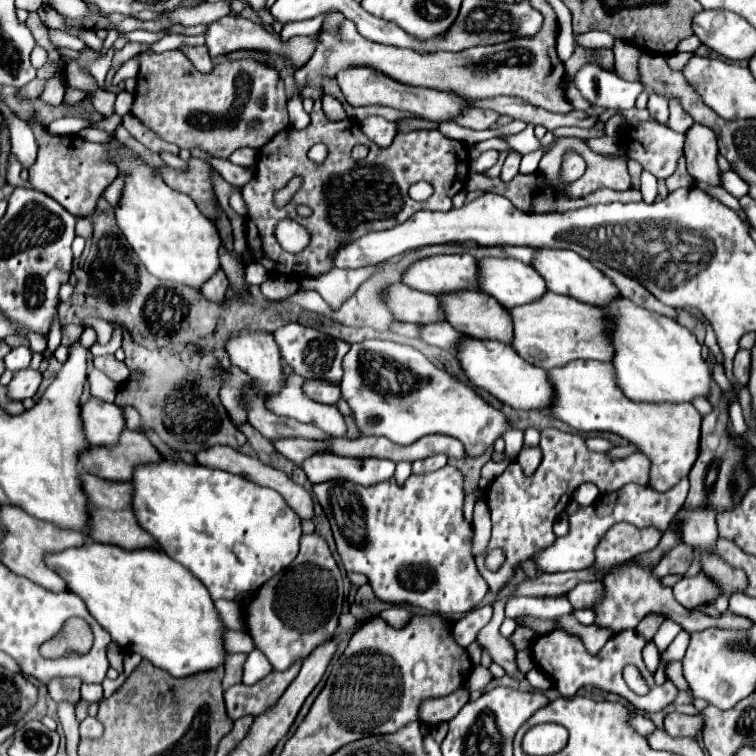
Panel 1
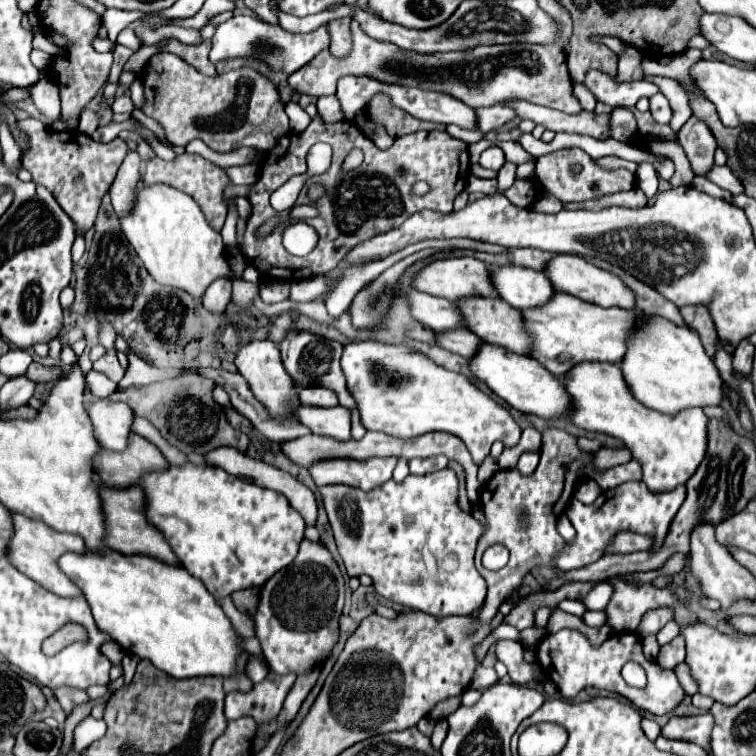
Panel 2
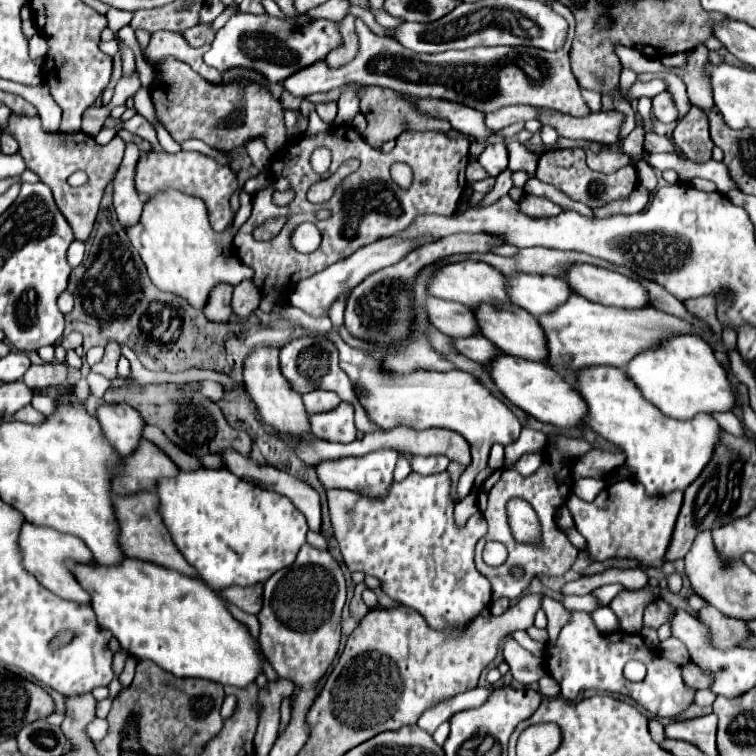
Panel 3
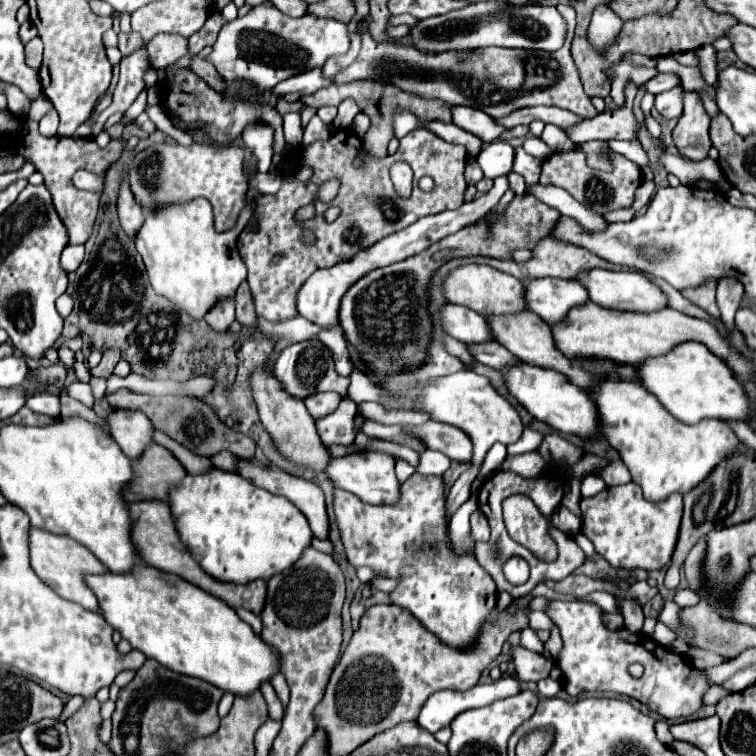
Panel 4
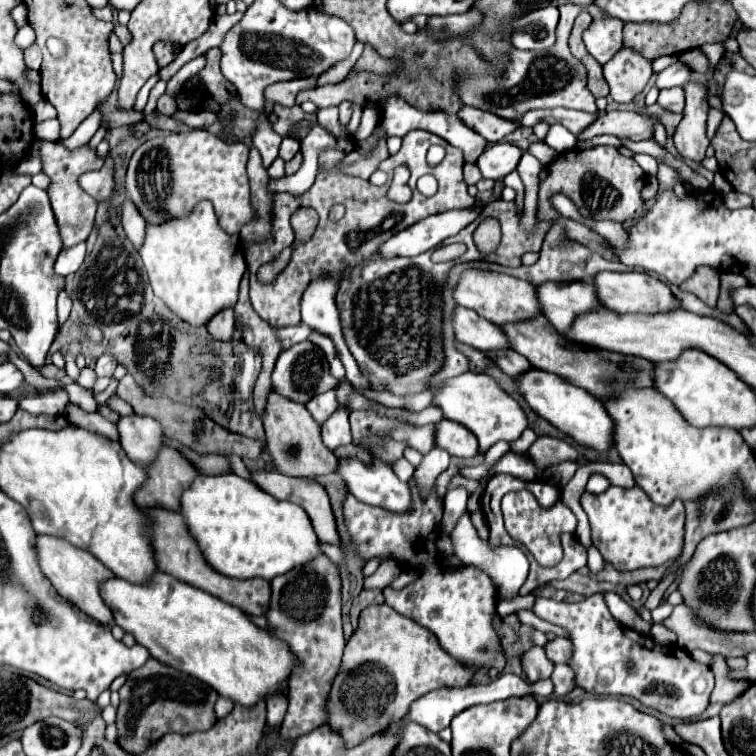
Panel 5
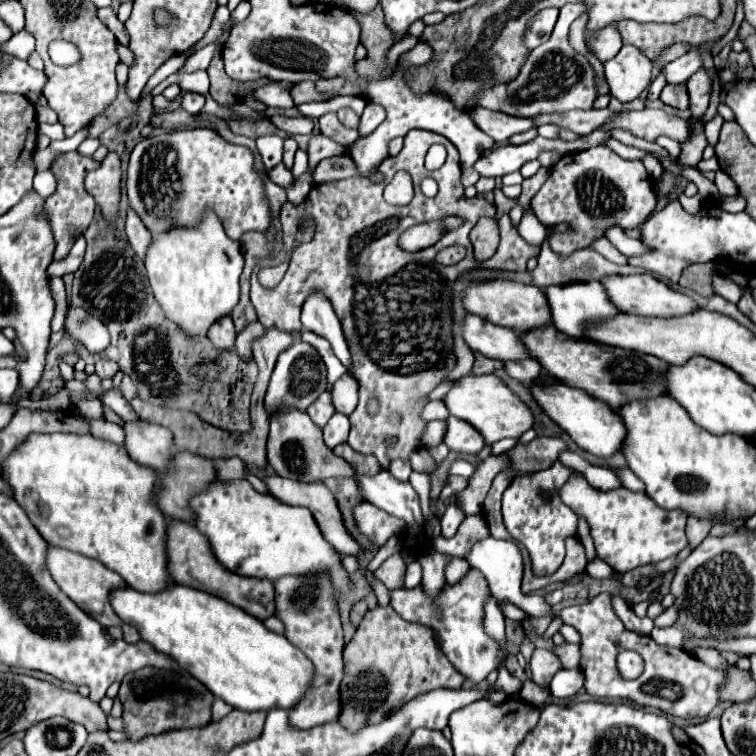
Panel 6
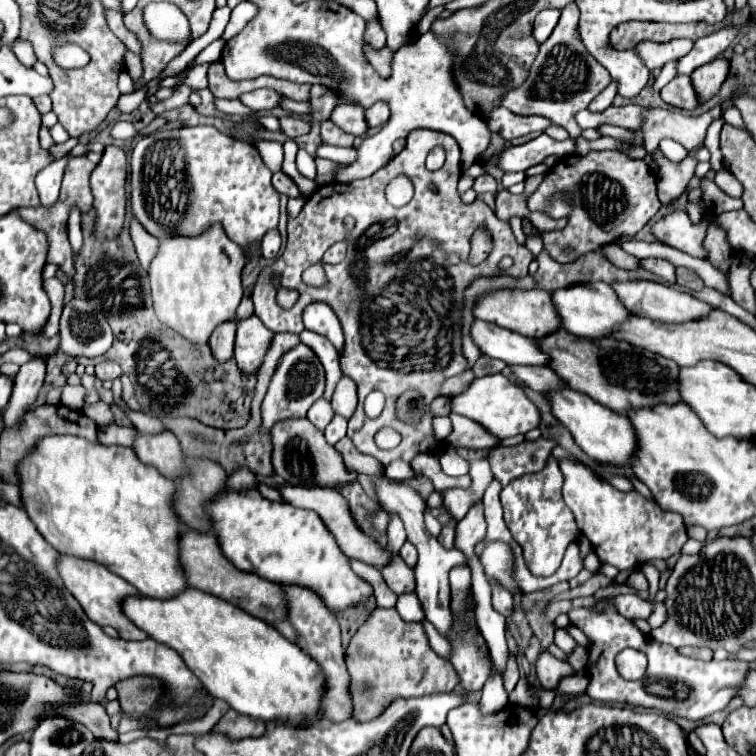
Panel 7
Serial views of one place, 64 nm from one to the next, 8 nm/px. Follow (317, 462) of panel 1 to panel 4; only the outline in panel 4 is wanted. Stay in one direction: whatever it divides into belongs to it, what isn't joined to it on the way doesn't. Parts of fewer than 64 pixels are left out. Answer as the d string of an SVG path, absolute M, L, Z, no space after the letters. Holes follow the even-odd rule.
M370 450L366 454L332 458L330 464L326 466L324 474L334 484L334 488L348 490L348 492L360 496L360 500L364 500L368 504L394 504L398 500L398 496L400 496L398 494L400 484L398 484L396 476L394 476L394 462L396 462L396 458L392 454Z

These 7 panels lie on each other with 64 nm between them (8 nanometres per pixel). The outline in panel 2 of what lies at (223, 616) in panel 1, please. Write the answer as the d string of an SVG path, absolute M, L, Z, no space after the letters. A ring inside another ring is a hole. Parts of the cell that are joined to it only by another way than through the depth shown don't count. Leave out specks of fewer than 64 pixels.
M222 598L222 600L218 600L218 604L224 610L224 614L232 620L234 630L238 630L240 636L246 636L246 638L254 636L254 620L252 620L252 616L240 612L230 598Z

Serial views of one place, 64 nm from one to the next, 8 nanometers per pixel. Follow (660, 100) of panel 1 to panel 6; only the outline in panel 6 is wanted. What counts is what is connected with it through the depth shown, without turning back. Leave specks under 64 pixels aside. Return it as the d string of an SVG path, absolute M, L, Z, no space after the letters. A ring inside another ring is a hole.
M668 84L664 86L662 94L660 94L660 100L672 108L678 108L678 110L688 110L688 92L686 92L686 84Z

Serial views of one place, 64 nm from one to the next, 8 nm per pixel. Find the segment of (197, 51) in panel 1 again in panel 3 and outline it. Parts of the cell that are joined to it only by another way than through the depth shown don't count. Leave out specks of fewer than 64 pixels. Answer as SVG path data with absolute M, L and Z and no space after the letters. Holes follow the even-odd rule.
M156 32L152 34L152 40L148 44L148 48L144 50L144 56L150 64L160 62L160 58L166 56L174 56L182 62L188 62L188 66L192 66L200 76L204 76L210 82L220 82L222 76L216 68L204 64L202 56L208 52L210 44L204 44L200 48L192 48L180 34L176 32Z

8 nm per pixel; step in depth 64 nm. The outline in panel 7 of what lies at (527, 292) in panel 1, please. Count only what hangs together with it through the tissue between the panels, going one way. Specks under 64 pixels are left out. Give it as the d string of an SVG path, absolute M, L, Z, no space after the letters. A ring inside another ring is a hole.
M588 282L588 284L576 284L554 290L552 302L560 318L560 328L582 338L606 336L608 332L612 332L612 328L616 328L616 324L622 324L630 316L624 304L620 304L616 292L612 292L612 286L604 282Z

